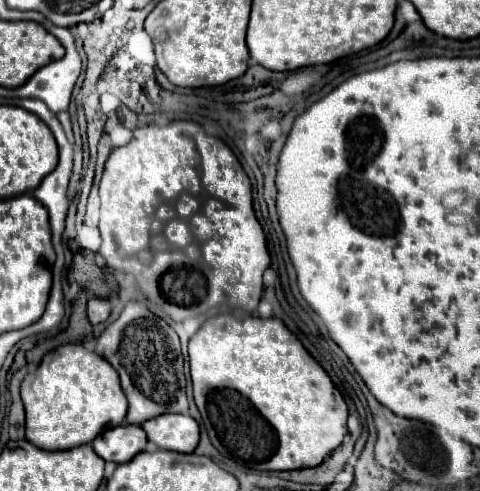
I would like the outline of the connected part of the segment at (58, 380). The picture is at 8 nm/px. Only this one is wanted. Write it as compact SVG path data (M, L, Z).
M64 344L48 352L38 370L24 378L20 394L26 406L26 438L42 450L90 444L102 430L122 424L128 408L116 370L82 344Z

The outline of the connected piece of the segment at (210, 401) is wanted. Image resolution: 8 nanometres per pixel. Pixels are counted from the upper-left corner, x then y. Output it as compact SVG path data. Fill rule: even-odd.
M218 314L214 318L208 318L204 326L190 338L188 358L194 402L202 414L202 422L210 436L210 442L220 454L232 460L240 460L248 466L254 466L256 470L314 468L324 460L324 456L338 448L348 434L348 408L342 394L334 388L322 366L316 364L316 360L306 352L300 340L278 318L236 318L232 314ZM300 404L304 410L302 418L298 418ZM260 414L264 414L264 418L272 422L276 432Z

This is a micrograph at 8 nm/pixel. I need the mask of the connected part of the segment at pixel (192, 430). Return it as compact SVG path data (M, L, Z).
M160 414L142 424L148 440L158 448L174 452L194 452L198 446L200 430L192 416L188 414Z

